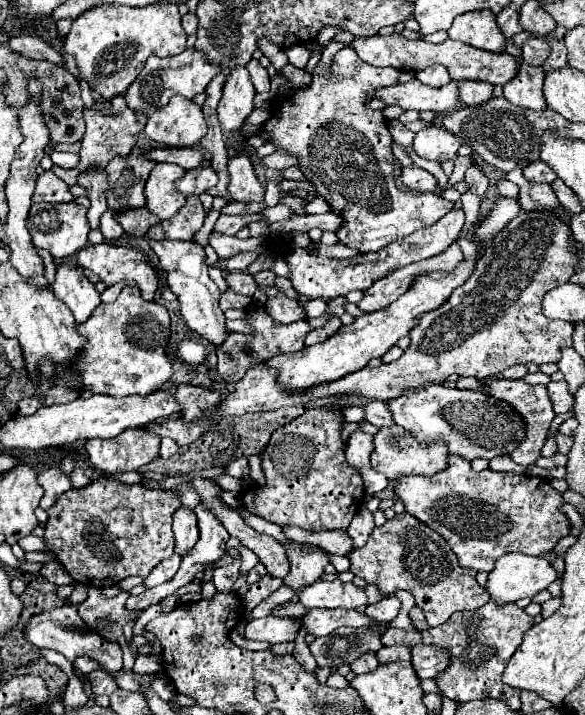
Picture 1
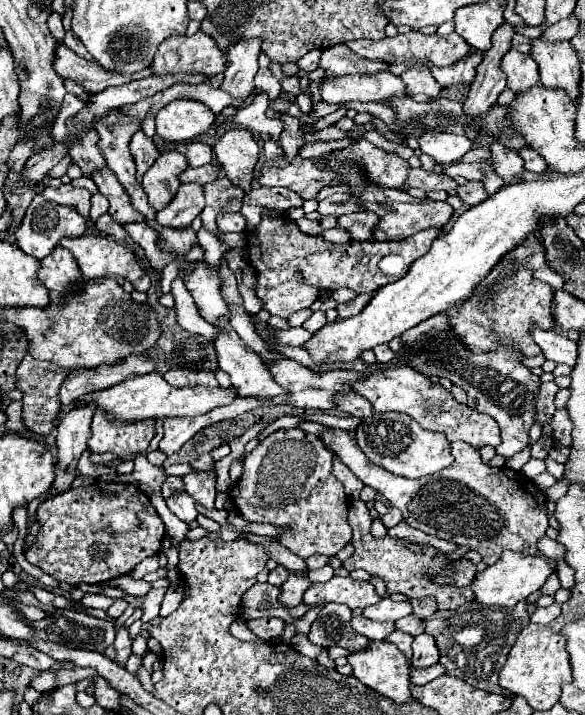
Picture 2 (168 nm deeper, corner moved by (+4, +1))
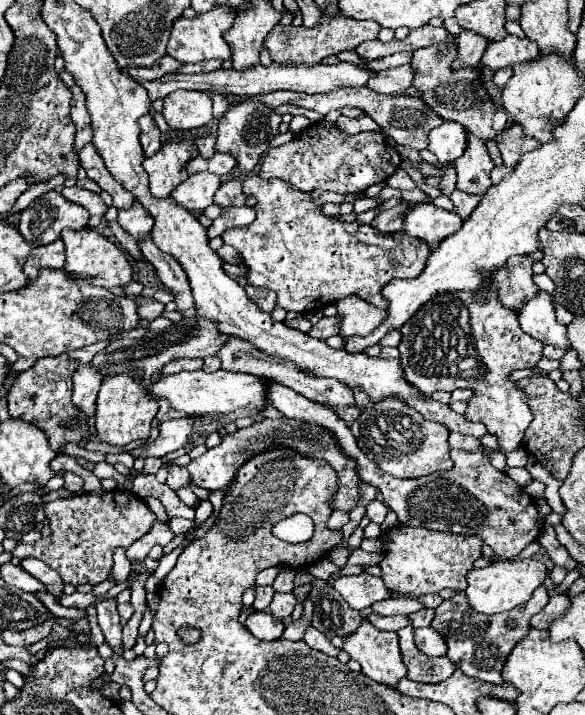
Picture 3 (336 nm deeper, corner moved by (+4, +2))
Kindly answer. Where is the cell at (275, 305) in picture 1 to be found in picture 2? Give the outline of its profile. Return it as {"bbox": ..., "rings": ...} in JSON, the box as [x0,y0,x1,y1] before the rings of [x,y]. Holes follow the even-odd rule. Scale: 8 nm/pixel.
{"bbox":[245,206,439,318],"rings":[[[263,206],[261,222],[253,230],[245,230],[245,234],[249,264],[257,272],[257,296],[265,302],[265,310],[269,314],[287,318],[297,310],[309,308],[321,290],[351,288],[357,294],[373,294],[385,286],[385,282],[399,280],[409,270],[408,264],[427,254],[431,242],[439,236],[439,230],[421,230],[401,242],[349,240],[347,244],[331,244],[321,236],[309,238],[309,234],[303,234],[299,226],[285,216],[285,212]]]}

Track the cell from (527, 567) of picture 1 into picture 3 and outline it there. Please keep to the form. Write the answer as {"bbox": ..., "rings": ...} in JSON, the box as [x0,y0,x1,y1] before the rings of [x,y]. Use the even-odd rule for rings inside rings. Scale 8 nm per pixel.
{"bbox":[465,557,547,615],"rings":[[[533,557],[515,561],[495,561],[483,569],[471,569],[467,573],[469,587],[465,589],[465,595],[475,611],[493,615],[527,603],[531,599],[531,593],[545,581],[545,577],[547,577],[547,567]]]}

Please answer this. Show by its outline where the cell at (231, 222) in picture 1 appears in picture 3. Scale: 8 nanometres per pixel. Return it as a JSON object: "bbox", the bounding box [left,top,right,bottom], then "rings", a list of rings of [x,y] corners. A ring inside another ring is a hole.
{"bbox":[207,207,255,239],"rings":[[[225,207],[221,211],[221,215],[207,229],[207,237],[213,239],[213,237],[221,235],[229,227],[245,227],[253,219],[255,219],[255,213],[253,213],[251,207]]]}

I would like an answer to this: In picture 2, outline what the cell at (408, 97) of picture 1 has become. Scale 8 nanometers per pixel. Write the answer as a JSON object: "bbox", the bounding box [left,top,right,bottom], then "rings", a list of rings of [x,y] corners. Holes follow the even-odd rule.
{"bbox":[319,70,405,102],"rings":[[[383,70],[381,74],[357,74],[357,76],[345,76],[345,78],[325,78],[319,84],[321,98],[325,102],[387,102],[393,96],[405,96],[405,86],[399,76],[393,76],[389,70]]]}

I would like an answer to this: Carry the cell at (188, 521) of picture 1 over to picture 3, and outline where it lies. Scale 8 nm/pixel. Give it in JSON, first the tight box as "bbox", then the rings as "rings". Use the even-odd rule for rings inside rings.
{"bbox":[167,467,191,491],"rings":[[[173,467],[173,469],[169,471],[167,485],[169,485],[173,491],[179,491],[181,487],[189,487],[189,485],[191,485],[189,471],[187,471],[185,467]]]}

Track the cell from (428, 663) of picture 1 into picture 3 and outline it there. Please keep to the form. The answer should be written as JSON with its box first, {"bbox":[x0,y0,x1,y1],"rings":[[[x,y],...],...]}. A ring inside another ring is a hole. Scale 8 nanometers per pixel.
{"bbox":[415,627,447,657],"rings":[[[431,627],[415,629],[415,645],[427,657],[441,657],[441,655],[447,653],[445,641]]]}

